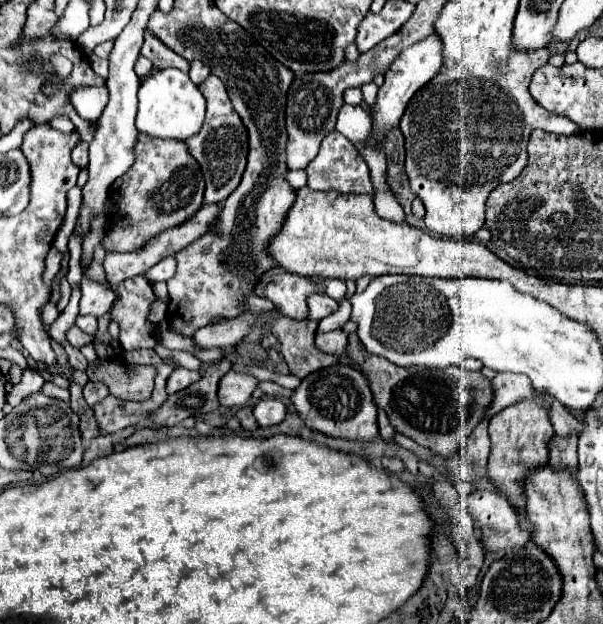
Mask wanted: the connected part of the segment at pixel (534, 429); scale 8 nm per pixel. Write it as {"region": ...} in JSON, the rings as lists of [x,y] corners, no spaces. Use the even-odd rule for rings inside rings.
{"region":[[[537,393],[537,399],[511,405],[511,407],[503,409],[501,413],[493,415],[493,419],[489,423],[491,453],[489,453],[487,477],[509,499],[509,503],[521,513],[521,519],[525,517],[525,497],[523,497],[525,479],[531,471],[547,465],[547,455],[549,455],[547,443],[553,437],[553,425],[543,407],[545,399],[547,399],[547,395]]]}

